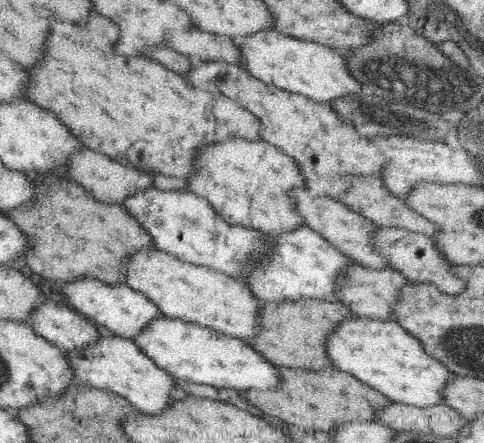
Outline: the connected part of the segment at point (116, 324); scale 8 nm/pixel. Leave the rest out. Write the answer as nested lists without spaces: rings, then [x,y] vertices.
[[[78,278],[74,282],[66,282],[63,293],[68,297],[71,308],[126,339],[134,339],[143,328],[162,315],[161,309],[154,301],[145,293],[130,288],[126,283],[104,284],[94,278]]]

